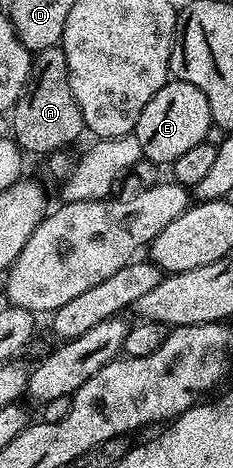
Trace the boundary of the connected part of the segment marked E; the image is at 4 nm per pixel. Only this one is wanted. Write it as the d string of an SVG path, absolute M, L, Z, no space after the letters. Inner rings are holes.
M173 78L162 89L158 89L146 109L142 109L142 117L138 117L134 134L141 156L149 164L170 165L178 157L182 157L182 153L194 149L194 145L205 142L209 138L208 130L213 130L213 127L206 93L202 93L202 89L190 85L185 79Z

